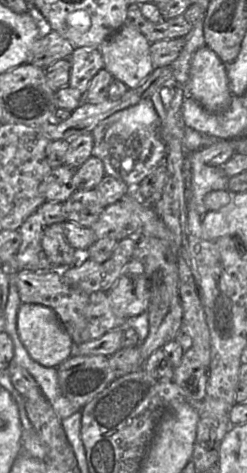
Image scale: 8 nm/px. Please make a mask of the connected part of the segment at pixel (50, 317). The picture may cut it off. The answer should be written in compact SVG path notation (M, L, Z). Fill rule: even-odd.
M22 303L17 330L30 357L45 367L57 367L73 351L72 339L55 311L40 304Z

